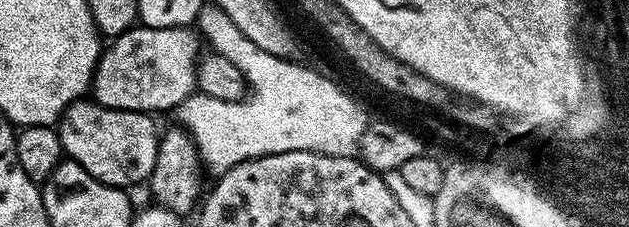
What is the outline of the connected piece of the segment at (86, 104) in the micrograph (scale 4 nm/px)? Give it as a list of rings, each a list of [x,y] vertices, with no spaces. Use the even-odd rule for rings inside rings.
[[[79,99],[62,112],[62,120],[56,128],[63,154],[84,167],[92,179],[105,185],[131,187],[141,181],[143,184],[156,163],[160,129],[154,126],[154,121],[149,113],[105,109],[93,99]]]

